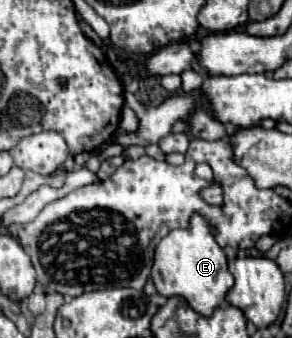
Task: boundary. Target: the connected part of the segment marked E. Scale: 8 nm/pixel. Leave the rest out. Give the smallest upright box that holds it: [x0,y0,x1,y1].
[151,214,233,316]

